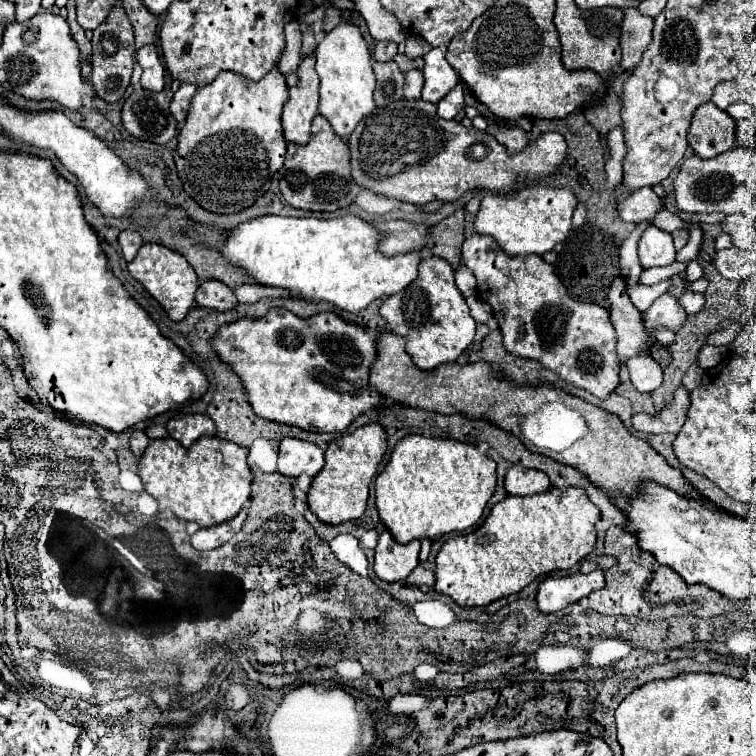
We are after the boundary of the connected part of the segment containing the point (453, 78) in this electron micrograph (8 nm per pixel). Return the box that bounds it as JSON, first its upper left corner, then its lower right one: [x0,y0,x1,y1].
[422,46,458,104]

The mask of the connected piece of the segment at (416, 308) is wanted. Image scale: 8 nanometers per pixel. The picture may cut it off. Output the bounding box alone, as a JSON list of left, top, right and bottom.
[380,256,476,370]

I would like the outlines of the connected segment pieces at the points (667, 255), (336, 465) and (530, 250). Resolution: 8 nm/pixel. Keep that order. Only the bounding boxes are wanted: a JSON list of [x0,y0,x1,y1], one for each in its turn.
[[638,228,676,268],[308,422,386,524],[474,186,576,256]]

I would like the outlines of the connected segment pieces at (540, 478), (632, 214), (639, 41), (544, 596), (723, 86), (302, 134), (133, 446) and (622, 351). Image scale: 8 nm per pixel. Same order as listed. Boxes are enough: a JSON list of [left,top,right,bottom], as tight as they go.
[[504,466,550,496],[616,188,662,224],[620,8,654,70],[538,570,606,614],[712,82,740,110],[282,54,318,144],[130,430,148,458],[606,278,644,362]]

